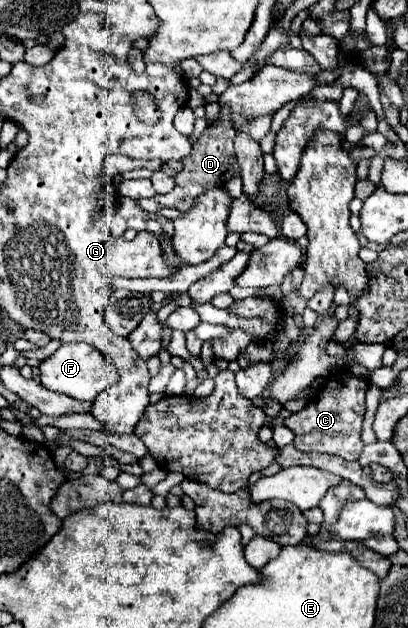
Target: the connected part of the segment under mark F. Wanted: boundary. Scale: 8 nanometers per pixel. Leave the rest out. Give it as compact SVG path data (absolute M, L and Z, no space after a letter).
M84 342L74 344L62 344L48 360L42 360L40 366L40 384L48 390L66 394L76 400L96 400L96 396L108 388L112 382L116 382L116 370L112 370L112 364L94 348Z

